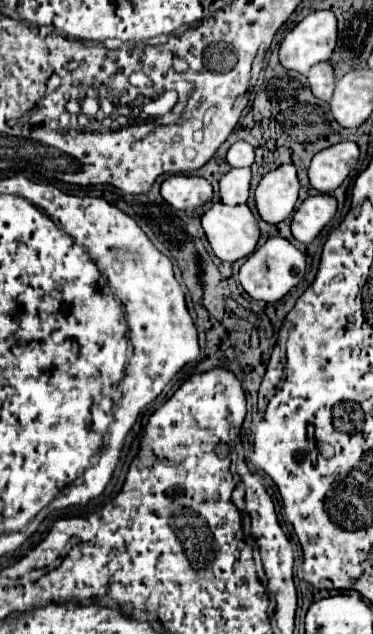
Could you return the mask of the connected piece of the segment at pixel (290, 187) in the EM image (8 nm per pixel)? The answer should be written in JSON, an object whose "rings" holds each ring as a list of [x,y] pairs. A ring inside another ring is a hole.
{"rings":[[[282,164],[280,168],[268,172],[256,188],[256,208],[264,222],[280,224],[286,220],[298,200],[298,178],[292,164]]]}

